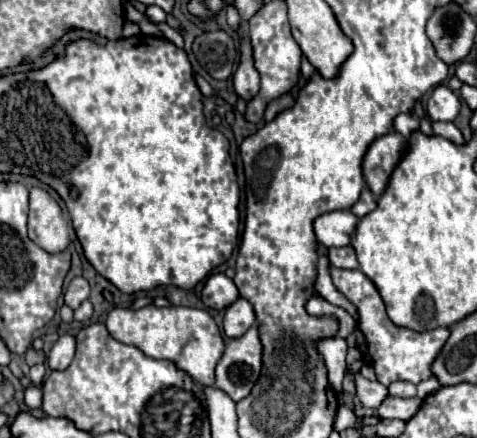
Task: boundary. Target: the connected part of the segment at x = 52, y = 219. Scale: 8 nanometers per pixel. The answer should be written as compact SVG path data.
M30 190L28 236L46 252L62 252L68 248L68 224L58 202L44 190Z

